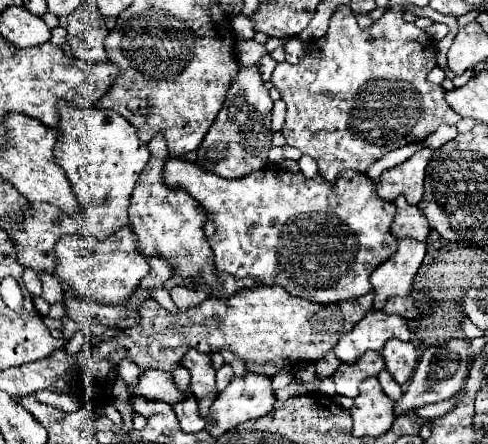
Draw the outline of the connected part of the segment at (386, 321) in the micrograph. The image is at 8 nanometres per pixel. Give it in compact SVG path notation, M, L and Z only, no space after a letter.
M371 311L349 333L341 335L333 351L343 363L351 365L369 349L381 351L383 345L393 337L409 341L407 321L395 313L389 315L385 311Z

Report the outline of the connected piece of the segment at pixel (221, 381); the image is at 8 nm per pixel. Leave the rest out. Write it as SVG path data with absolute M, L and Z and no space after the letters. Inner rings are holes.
M223 365L219 371L217 371L217 389L219 391L223 391L223 387L227 387L227 383L231 383L231 379L233 379L235 375L233 375L233 369L231 369L231 365Z

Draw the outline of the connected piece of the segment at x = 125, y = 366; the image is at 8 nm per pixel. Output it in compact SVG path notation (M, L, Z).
M121 359L121 363L117 365L117 371L119 371L119 377L129 385L129 387L135 387L137 385L137 377L141 373L141 369L129 359Z

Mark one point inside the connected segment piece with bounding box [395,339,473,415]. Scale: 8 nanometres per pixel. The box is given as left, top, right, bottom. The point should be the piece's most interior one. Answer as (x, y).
(441, 372)

